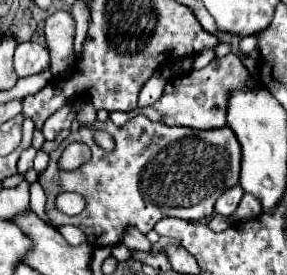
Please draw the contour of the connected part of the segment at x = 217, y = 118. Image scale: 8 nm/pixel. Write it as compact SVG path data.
M232 52L223 58L216 58L206 67L189 74L168 80L164 94L154 106L143 108L150 112L150 120L164 122L168 126L183 126L194 130L212 130L226 126L226 100L230 90L246 88L244 80L248 78L248 70L239 57Z

